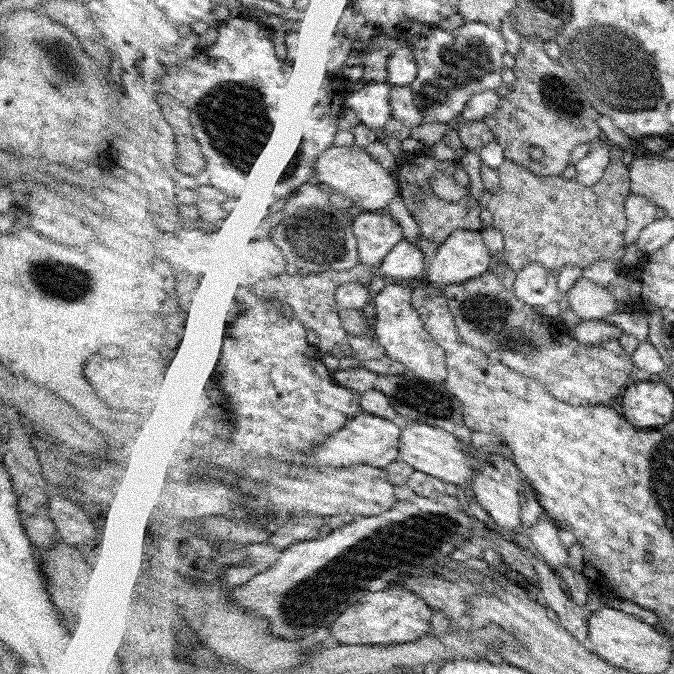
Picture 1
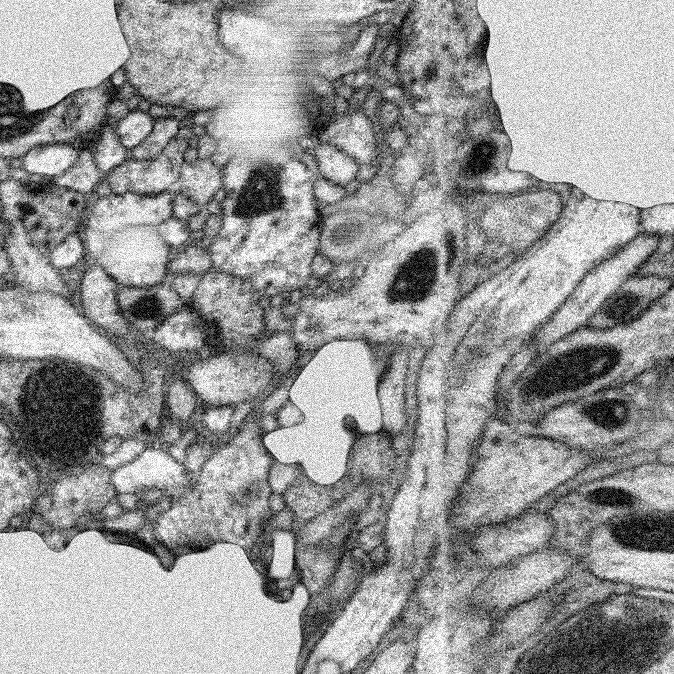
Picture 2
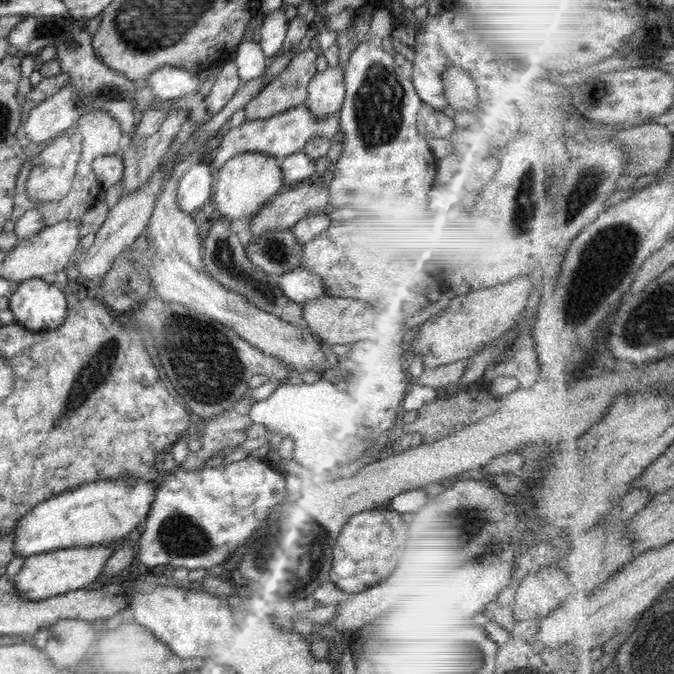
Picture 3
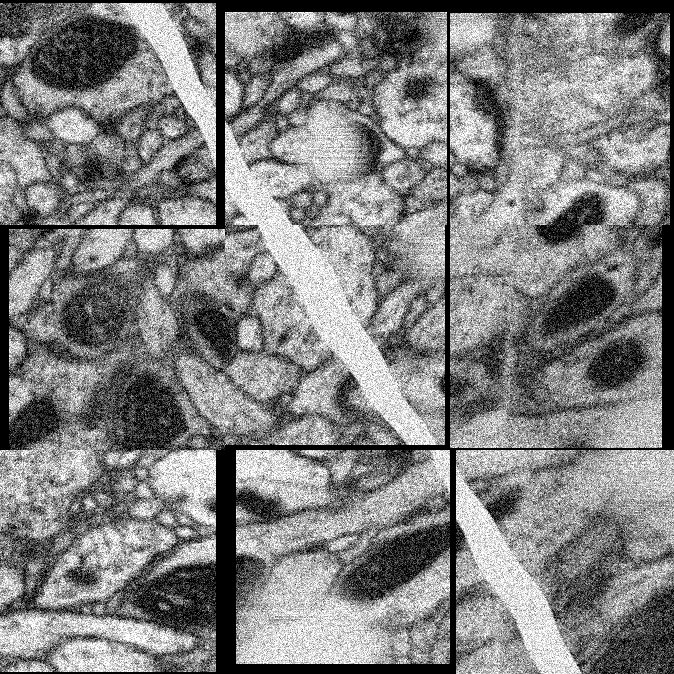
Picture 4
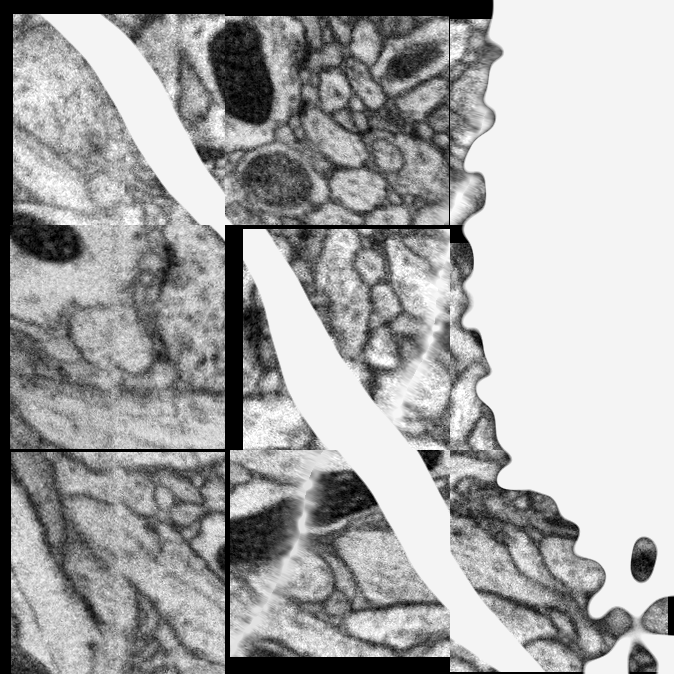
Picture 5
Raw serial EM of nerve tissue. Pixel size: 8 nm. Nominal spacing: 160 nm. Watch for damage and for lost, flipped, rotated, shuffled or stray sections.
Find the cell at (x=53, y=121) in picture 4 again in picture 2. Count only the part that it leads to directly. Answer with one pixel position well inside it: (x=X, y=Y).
(x=51, y=160)

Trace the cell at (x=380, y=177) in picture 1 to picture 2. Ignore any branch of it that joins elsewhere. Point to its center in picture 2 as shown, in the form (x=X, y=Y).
(x=197, y=179)

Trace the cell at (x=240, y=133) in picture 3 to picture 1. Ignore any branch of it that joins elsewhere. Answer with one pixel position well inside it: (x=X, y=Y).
(x=377, y=234)

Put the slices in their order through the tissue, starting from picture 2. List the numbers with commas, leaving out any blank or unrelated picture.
2, 3, 4, 5, 1

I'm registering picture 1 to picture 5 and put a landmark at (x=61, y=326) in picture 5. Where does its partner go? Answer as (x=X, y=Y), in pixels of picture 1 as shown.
(x=89, y=381)

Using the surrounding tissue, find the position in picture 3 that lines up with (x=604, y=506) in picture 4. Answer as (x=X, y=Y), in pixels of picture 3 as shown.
(x=641, y=476)

